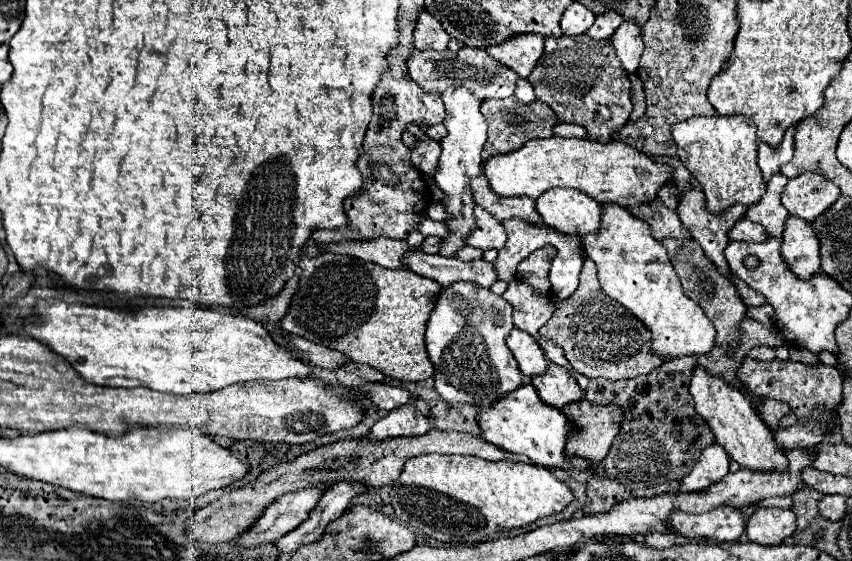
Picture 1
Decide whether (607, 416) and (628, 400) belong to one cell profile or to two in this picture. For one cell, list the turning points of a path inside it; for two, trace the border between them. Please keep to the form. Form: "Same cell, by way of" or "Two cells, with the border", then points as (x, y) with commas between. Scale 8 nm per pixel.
Two cells, with the border (584, 397), (590, 400), (590, 403), (598, 405), (614, 404), (620, 407), (623, 413), (619, 433), (600, 466)

